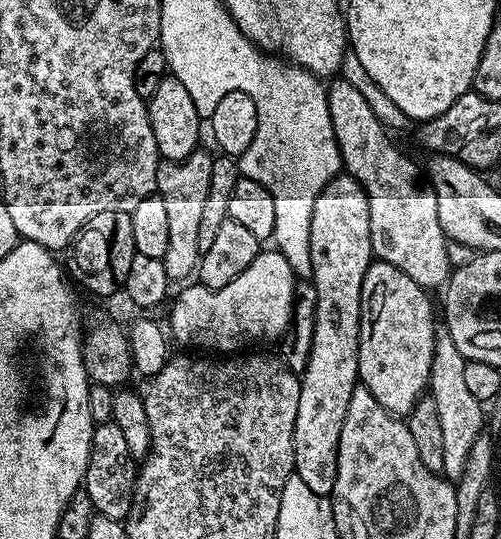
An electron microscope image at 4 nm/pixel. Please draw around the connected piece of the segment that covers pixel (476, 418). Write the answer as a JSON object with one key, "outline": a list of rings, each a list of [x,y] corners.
{"outline":[[[445,328],[439,329],[434,336],[434,355],[432,356],[432,372],[428,393],[436,400],[436,409],[440,411],[440,425],[442,425],[444,443],[444,468],[442,474],[447,479],[456,480],[460,472],[464,472],[464,463],[468,461],[468,448],[476,444],[476,440],[483,437],[482,410],[483,403],[476,400],[468,392],[464,384],[464,364],[466,358],[452,344],[452,336]]]}

